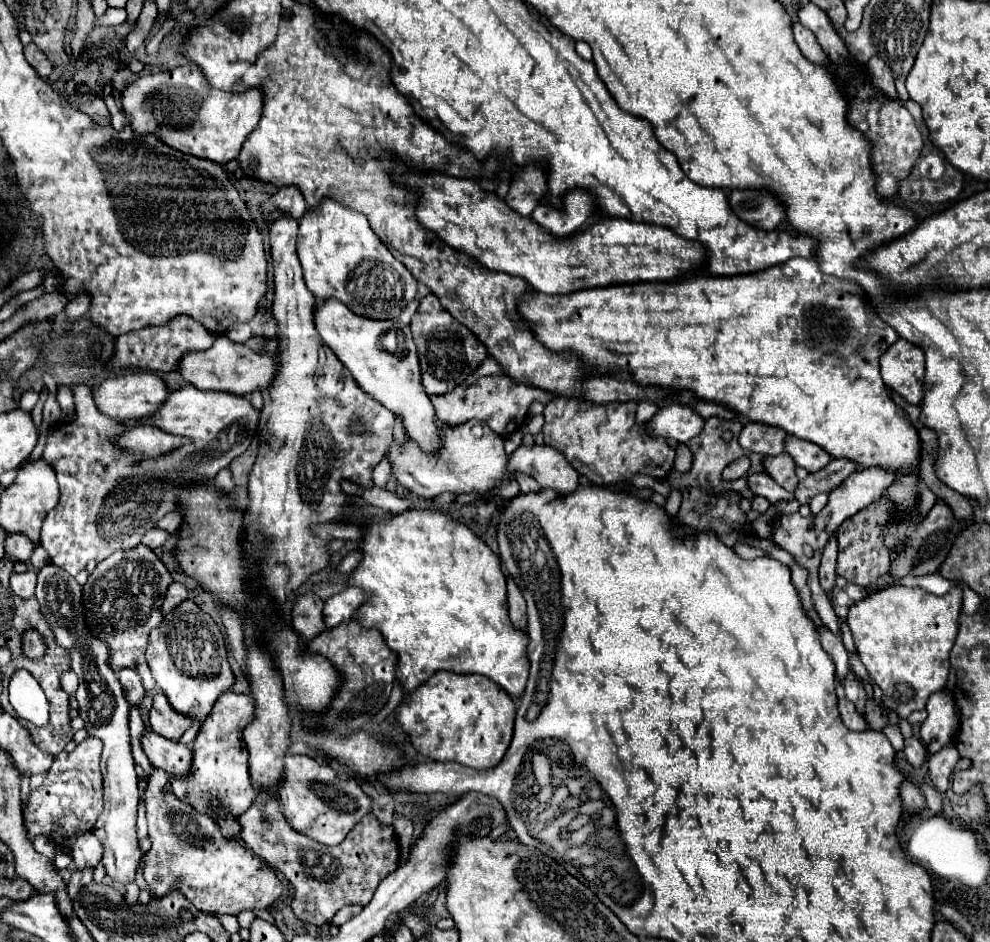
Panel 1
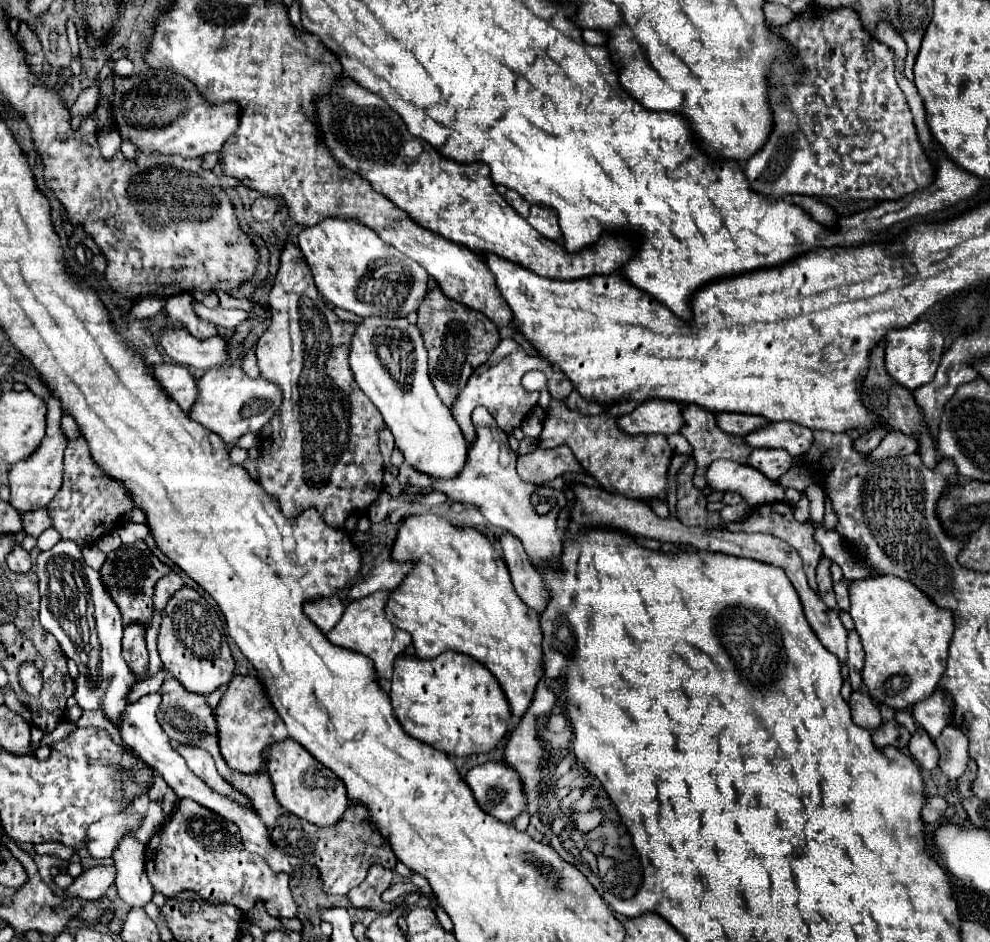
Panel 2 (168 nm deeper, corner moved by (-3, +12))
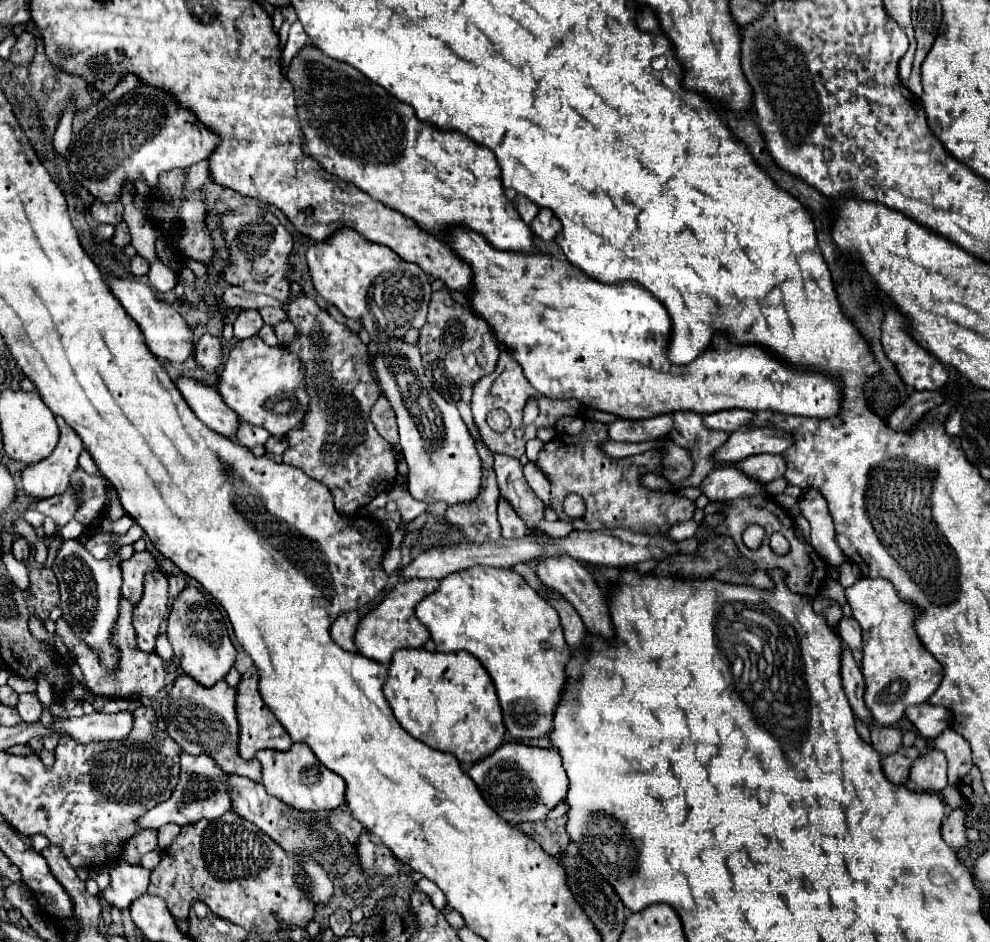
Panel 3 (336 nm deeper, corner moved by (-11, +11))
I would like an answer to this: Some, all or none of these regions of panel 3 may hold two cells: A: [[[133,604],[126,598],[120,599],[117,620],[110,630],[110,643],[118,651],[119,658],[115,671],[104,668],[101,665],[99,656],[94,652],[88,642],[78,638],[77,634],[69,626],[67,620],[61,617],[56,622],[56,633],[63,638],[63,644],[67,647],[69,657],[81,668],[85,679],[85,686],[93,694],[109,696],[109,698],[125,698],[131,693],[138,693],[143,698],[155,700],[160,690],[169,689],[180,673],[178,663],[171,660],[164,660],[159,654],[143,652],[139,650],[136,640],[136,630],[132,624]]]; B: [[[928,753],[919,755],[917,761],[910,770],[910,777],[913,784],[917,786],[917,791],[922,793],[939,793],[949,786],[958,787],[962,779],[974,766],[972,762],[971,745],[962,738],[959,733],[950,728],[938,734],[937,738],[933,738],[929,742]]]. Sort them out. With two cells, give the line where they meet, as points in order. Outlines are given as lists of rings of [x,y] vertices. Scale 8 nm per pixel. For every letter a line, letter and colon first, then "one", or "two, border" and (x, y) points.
A: one
B: two, border (929, 746), (936, 748), (945, 758), (948, 783)

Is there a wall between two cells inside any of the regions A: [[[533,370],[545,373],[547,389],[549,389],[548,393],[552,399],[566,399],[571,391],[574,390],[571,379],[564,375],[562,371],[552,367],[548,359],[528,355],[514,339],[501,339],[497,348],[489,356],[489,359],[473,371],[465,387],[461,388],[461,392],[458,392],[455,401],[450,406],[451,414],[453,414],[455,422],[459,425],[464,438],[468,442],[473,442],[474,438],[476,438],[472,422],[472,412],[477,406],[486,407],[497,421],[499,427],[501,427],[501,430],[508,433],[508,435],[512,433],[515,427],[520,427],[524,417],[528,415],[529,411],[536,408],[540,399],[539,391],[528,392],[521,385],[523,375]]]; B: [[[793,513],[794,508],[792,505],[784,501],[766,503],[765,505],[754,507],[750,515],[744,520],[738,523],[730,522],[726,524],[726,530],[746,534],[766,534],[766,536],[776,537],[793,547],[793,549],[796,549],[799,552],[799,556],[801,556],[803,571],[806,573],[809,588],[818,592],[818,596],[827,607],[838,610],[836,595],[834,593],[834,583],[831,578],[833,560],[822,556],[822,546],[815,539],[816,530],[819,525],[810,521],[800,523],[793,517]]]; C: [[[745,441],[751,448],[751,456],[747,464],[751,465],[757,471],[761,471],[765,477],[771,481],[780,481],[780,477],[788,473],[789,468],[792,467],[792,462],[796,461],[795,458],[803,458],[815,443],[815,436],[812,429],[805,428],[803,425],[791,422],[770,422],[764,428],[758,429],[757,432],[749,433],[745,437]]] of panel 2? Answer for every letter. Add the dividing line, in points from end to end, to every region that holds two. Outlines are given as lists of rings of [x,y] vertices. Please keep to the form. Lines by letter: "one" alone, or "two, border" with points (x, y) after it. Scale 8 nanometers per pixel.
A: one
B: two, border (822, 556), (818, 560), (815, 569), (817, 590)
C: two, border (753, 448), (784, 448), (795, 457)

